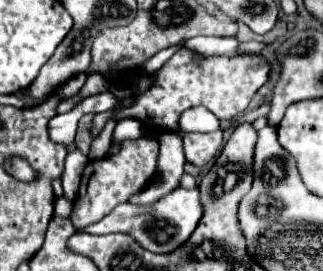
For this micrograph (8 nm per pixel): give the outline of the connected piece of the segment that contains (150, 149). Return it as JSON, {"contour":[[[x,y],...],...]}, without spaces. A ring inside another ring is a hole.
{"contour":[[[141,137],[135,141],[123,141],[121,149],[111,157],[87,163],[85,175],[81,179],[79,197],[73,201],[73,211],[70,220],[76,230],[98,222],[111,212],[111,209],[131,195],[139,193],[143,185],[149,183],[151,177],[157,173],[157,159],[159,159],[159,143],[153,137]]]}

